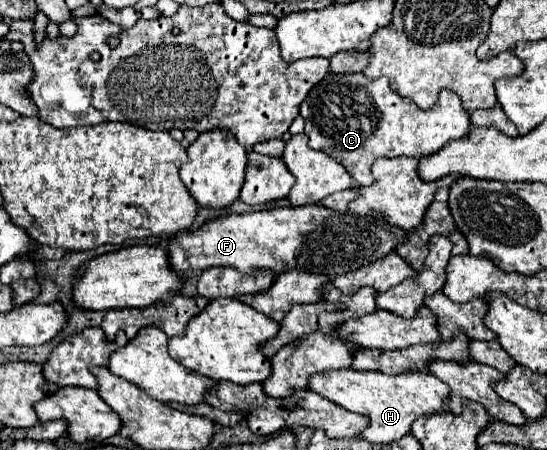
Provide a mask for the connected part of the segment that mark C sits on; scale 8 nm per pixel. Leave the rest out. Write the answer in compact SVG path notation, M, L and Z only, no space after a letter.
M327 73L323 81L309 91L305 101L301 103L299 115L305 119L305 135L309 137L309 145L315 151L323 151L337 163L341 163L353 177L353 181L357 181L359 185L373 183L371 165L377 157L399 157L399 155L421 157L433 153L435 149L441 149L445 143L465 137L471 125L469 113L463 109L459 97L447 89L439 93L437 103L431 109L423 111L413 101L397 95L389 87L385 77L369 79L363 73L341 73L341 75Z

